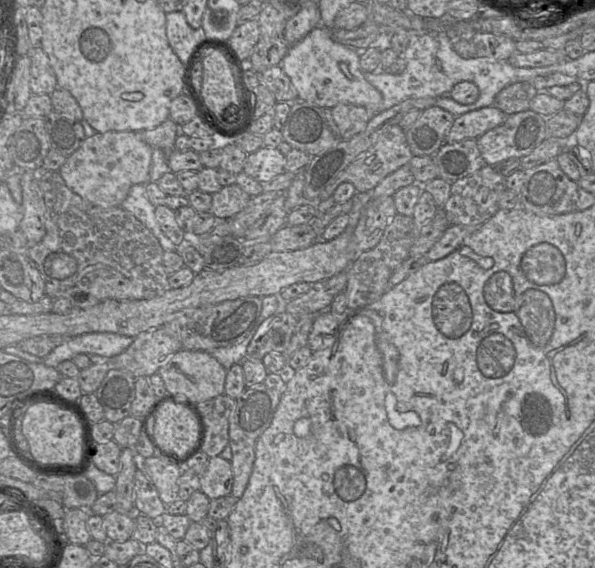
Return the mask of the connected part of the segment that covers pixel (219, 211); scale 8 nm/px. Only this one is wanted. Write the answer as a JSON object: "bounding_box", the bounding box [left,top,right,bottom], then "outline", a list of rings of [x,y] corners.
{"bounding_box":[210,183,252,221],"outline":[[[236,183],[212,194],[210,212],[218,221],[227,221],[241,212],[252,197]]]}

